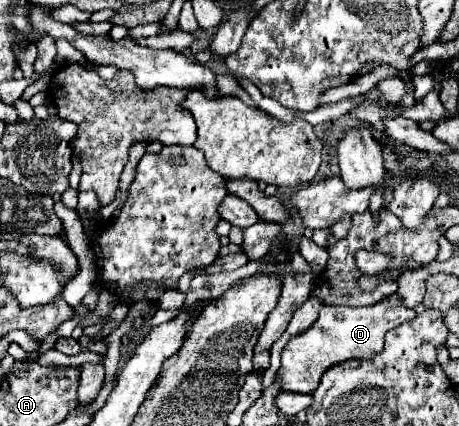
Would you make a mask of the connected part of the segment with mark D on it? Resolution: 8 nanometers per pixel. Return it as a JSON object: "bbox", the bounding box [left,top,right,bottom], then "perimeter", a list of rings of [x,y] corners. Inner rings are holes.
{"bbox":[278,293,416,393],"perimeter":[[[393,293],[390,296],[378,301],[376,305],[370,305],[370,307],[346,307],[346,305],[322,305],[322,311],[320,311],[320,317],[318,321],[308,329],[304,331],[302,335],[298,337],[292,337],[288,341],[288,345],[284,347],[282,351],[282,365],[280,365],[280,371],[278,371],[278,377],[282,381],[282,389],[284,391],[294,391],[294,393],[314,393],[314,389],[320,385],[320,377],[322,373],[332,367],[332,365],[338,365],[342,361],[348,361],[348,359],[374,359],[380,351],[382,351],[382,343],[384,343],[384,335],[398,327],[400,323],[406,323],[410,319],[414,319],[416,313],[414,309],[406,307],[404,301]]]}

